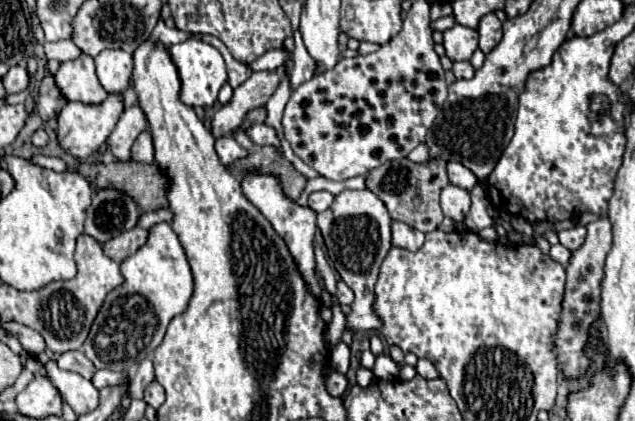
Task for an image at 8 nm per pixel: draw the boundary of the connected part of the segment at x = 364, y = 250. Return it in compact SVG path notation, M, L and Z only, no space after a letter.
M343 190L335 202L317 216L317 226L325 238L329 260L341 274L341 280L355 292L351 314L347 314L347 330L343 342L351 346L355 330L379 330L381 320L373 312L373 286L377 282L379 266L391 248L391 216L385 204L371 190Z

